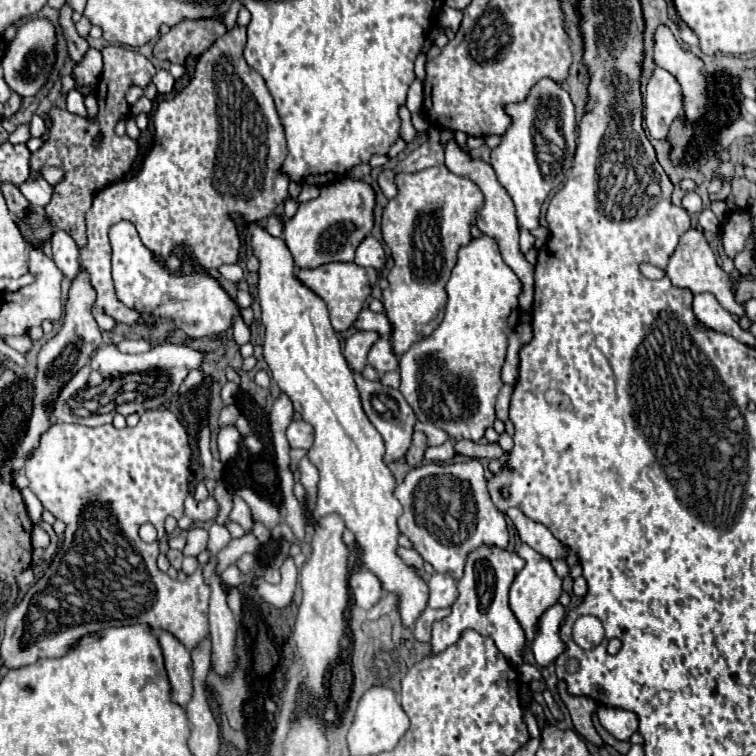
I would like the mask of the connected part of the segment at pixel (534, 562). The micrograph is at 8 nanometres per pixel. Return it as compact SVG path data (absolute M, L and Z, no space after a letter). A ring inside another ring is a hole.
M522 544L518 548L518 556L526 560L526 566L516 576L516 580L514 580L512 588L510 588L510 608L512 608L516 620L520 622L522 630L526 634L526 646L528 646L538 634L540 616L558 602L560 592L562 592L562 580L556 576L556 572L552 572L550 562L546 558L542 558L536 550L532 550L528 544Z

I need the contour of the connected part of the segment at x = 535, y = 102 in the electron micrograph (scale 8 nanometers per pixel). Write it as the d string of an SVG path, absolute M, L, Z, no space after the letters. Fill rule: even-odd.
M540 78L522 102L506 104L504 112L512 118L512 124L504 134L500 134L500 144L492 150L490 164L500 184L514 200L518 216L519 243L522 253L525 254L534 247L534 236L530 234L530 228L538 228L538 216L546 196L552 192L552 188L562 186L566 172L572 166L572 158L576 152L576 116L568 92L552 78ZM550 118L556 118L556 130L560 134L556 140L548 134L544 134L546 138L542 138L542 130L538 130L538 124L544 126Z

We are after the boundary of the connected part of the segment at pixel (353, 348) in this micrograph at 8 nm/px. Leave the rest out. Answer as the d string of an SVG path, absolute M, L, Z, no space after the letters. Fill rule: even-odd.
M356 332L346 340L344 358L356 372L362 372L362 368L366 366L366 354L378 338L380 338L378 332Z

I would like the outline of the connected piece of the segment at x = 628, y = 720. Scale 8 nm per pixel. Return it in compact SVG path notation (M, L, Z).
M600 706L598 718L600 718L600 724L618 740L630 740L630 736L638 730L638 720L628 710Z

